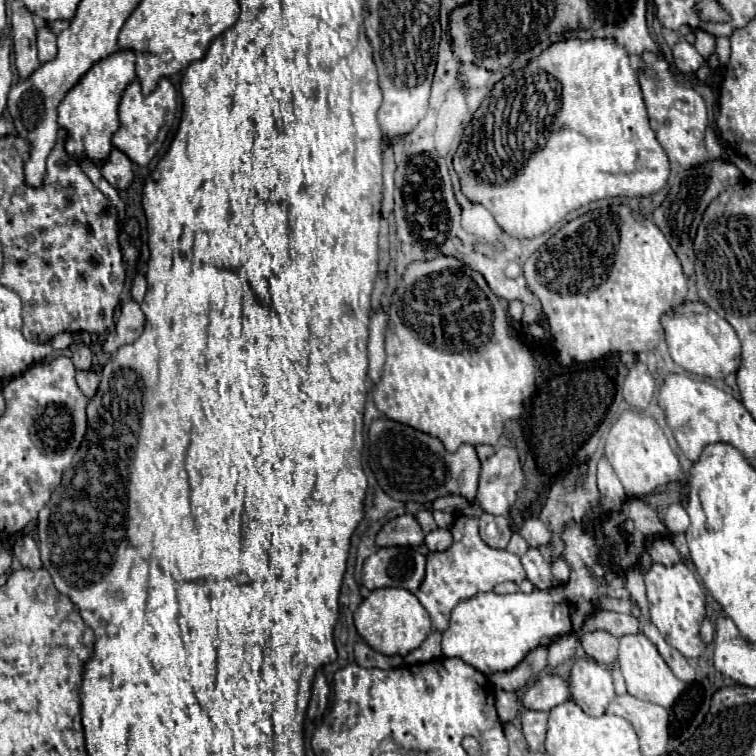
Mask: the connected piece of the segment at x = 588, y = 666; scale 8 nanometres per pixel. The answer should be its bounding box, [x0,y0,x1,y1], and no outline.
[571,658,615,714]

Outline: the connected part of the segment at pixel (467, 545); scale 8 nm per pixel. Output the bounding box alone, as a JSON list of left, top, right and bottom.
[417,514,525,632]

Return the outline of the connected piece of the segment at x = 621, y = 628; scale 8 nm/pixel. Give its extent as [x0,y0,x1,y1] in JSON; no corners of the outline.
[577,610,639,638]

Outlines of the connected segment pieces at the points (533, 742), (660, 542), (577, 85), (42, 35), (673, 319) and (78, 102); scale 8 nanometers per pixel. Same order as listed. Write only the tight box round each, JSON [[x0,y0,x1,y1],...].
[[521,710,547,752],[649,538,679,566],[453,38,669,238],[37,26,57,62],[661,302,741,380],[59,48,135,164]]

